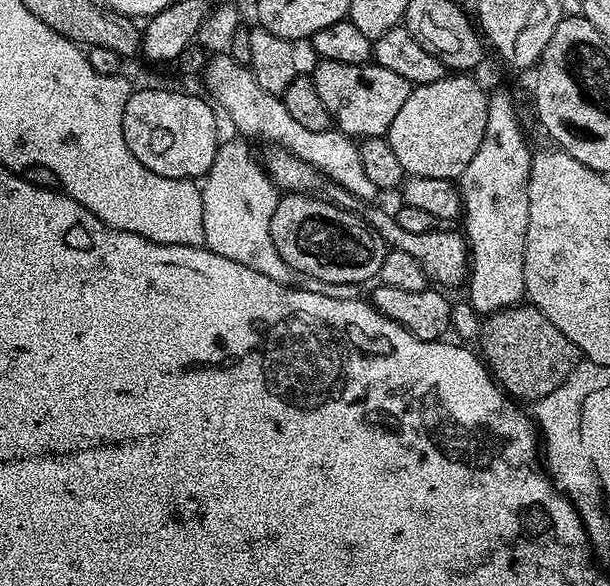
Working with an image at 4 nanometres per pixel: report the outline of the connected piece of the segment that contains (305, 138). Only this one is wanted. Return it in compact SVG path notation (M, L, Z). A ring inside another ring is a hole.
M215 55L207 62L205 78L211 87L210 96L217 102L218 108L231 116L231 121L248 138L265 137L265 141L282 145L290 149L301 159L308 161L310 165L318 167L319 172L329 178L334 184L354 194L355 197L366 199L376 196L375 184L365 173L365 167L361 165L359 146L352 138L342 131L309 131L302 123L297 123L293 115L285 107L282 96L265 91L255 82L255 76L251 74L246 64L237 62L230 55Z

